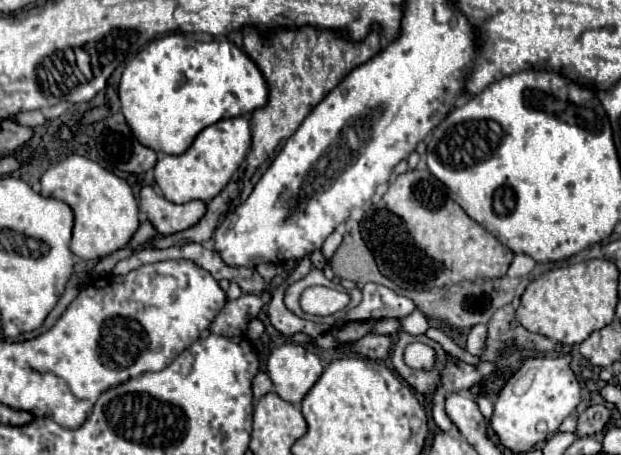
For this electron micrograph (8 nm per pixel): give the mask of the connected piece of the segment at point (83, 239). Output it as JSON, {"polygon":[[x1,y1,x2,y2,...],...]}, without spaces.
{"polygon":[[70,155,64,161,50,167,42,175,40,183,42,183,40,193,44,197,60,199,72,207,74,231,70,251,80,259,96,261,126,247,136,229,140,227,138,203,130,185,124,179,100,167,96,161,90,161,80,155]]}

